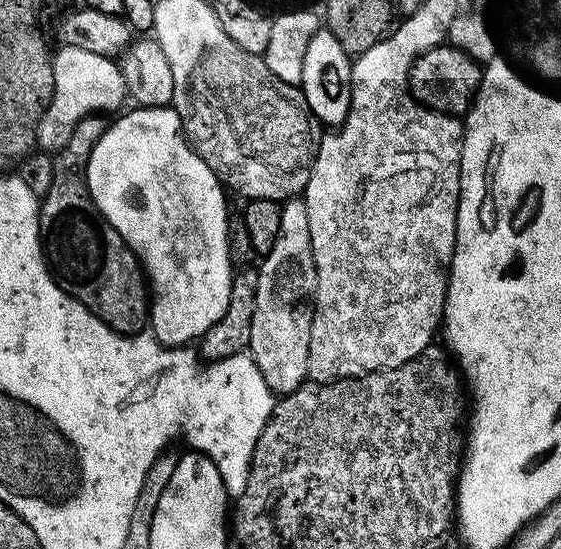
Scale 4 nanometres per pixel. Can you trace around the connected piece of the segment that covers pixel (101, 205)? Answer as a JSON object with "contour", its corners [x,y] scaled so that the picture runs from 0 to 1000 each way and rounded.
{"contour":[[[308,191],[246,193],[237,199],[228,202],[219,215],[210,215],[205,222],[198,220],[191,228],[185,248],[178,248],[171,270],[164,270],[164,284],[153,301],[153,333],[157,350],[164,357],[171,379],[185,393],[185,401],[193,408],[200,408],[200,415],[207,415],[207,423],[214,423],[214,430],[228,444],[228,452],[235,452],[235,459],[257,486],[257,497],[264,508],[264,528],[271,537],[264,550],[266,599],[275,614],[283,623],[291,623],[294,630],[330,632],[344,616],[344,623],[358,617],[362,608],[399,576],[401,563],[406,561],[408,532],[417,506],[406,459],[406,408],[403,406],[406,395],[403,359],[406,353],[389,322],[371,306],[371,299],[364,299],[360,286],[333,259],[330,244],[324,242],[324,220],[317,206],[310,202]]]}

